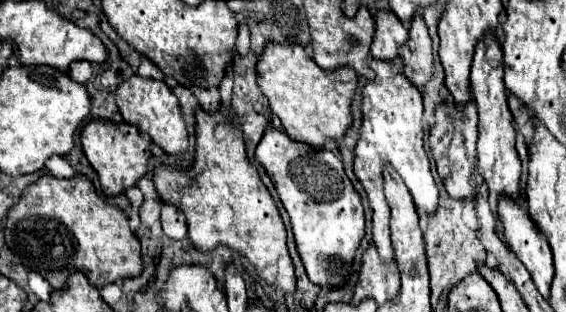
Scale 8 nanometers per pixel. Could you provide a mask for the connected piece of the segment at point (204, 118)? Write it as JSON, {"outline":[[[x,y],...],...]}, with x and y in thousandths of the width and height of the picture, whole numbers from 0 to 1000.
{"outline":[[[359,346],[345,353],[345,506],[341,532],[334,545],[320,538],[302,538],[302,532],[277,532],[270,545],[270,583],[281,615],[281,628],[313,667],[323,673],[330,692],[330,731],[334,731],[334,763],[352,801],[376,801],[383,782],[398,782],[426,808],[454,865],[458,891],[468,904],[493,917],[504,942],[514,942],[521,929],[521,872],[518,846],[507,808],[507,776],[504,776],[504,724],[493,692],[493,673],[461,583],[451,532],[440,526],[436,494],[433,494],[433,462],[429,462],[429,429],[422,404],[419,365],[405,346],[387,346],[380,359],[362,359]]]}

